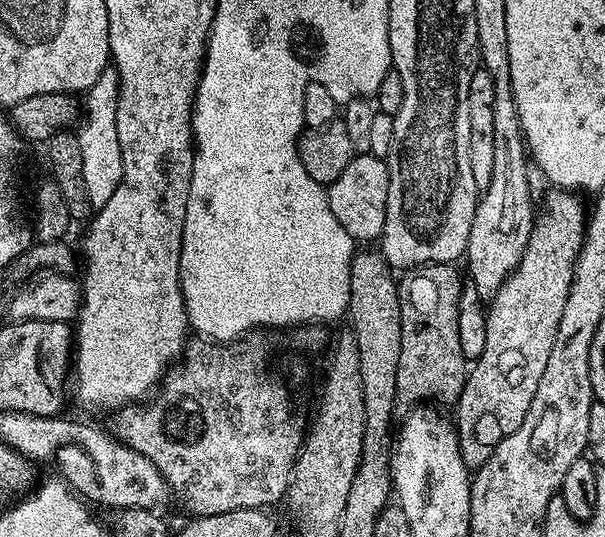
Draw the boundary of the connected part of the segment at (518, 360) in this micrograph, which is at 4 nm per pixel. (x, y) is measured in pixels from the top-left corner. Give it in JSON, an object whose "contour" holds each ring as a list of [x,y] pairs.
{"contour":[[[558,188],[548,189],[542,195],[543,211],[540,214],[538,211],[534,219],[521,260],[486,307],[485,352],[481,352],[481,356],[474,359],[473,365],[468,369],[459,401],[453,406],[454,430],[459,435],[462,458],[469,468],[482,466],[496,450],[497,444],[505,440],[505,436],[517,432],[517,428],[521,428],[521,420],[525,420],[525,412],[529,412],[529,404],[533,404],[533,396],[537,393],[537,384],[541,384],[541,375],[545,373],[549,352],[553,352],[553,340],[557,340],[557,324],[561,324],[565,300],[569,300],[575,261],[579,249],[583,247],[583,234],[587,231],[589,214],[585,206],[583,210],[583,202],[579,198],[582,197],[578,193]]]}

